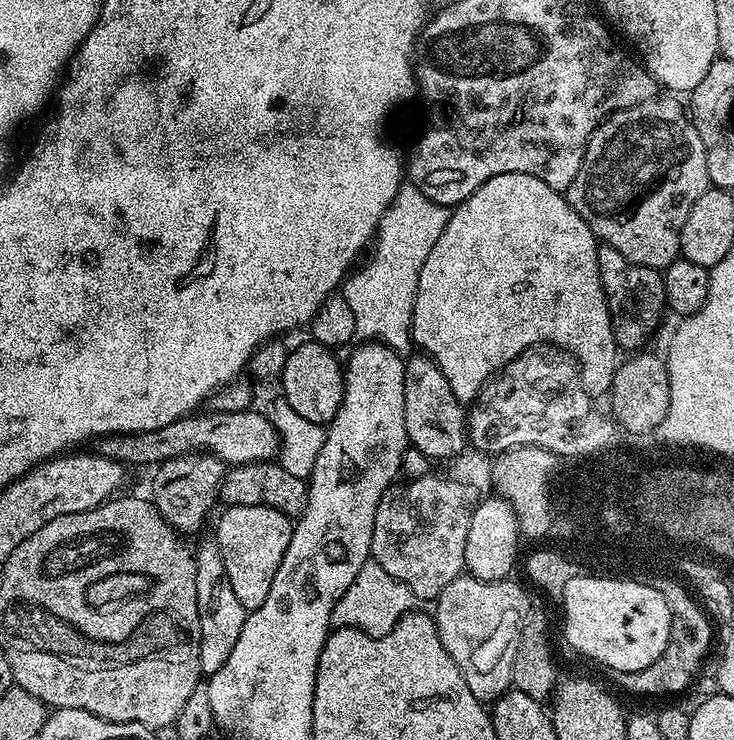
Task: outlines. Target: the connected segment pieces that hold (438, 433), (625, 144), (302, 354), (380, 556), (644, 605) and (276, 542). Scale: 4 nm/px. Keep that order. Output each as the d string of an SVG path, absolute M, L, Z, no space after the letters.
M423 354L409 355L404 361L404 417L409 445L429 461L451 461L465 451L469 443L465 409L454 390L450 390L446 374L442 374L435 362Z
M653 98L614 112L597 126L582 166L566 189L568 204L590 226L597 241L618 250L622 258L638 266L665 269L680 256L680 235L690 206L702 198L708 183L708 155L691 119L672 100Z
M305 339L305 344L293 347L286 358L286 366L278 381L284 387L282 397L293 407L297 414L302 414L309 422L327 426L332 423L334 414L338 414L338 406L342 406L344 393L344 369L341 361L336 361L337 353L333 349Z
M427 474L420 478L409 479L405 481L406 484L400 484L401 482L393 483L393 485L385 489L382 498L379 500L378 510L375 511L374 520L374 533L371 535L371 550L369 555L373 560L373 563L382 566L386 574L390 574L391 577L398 578L405 586L410 590L412 594L417 598L417 601L428 602L435 601L440 596L442 590L446 588L458 575L463 573L465 562L465 548L466 548L466 535L470 526L470 518L472 517L472 509L478 505L482 498L481 489L474 486L468 486L468 484L460 484L460 482L454 481L449 476L443 476L440 478L434 476L434 474Z
M577 574L566 582L564 636L588 660L612 668L613 673L646 670L671 641L672 612L667 598L636 584L608 584L601 574Z
M233 504L223 510L225 512L216 524L216 544L220 547L220 560L224 563L223 579L232 587L244 608L260 608L262 602L266 602L274 574L278 574L282 554L286 554L286 546L290 546L293 521L265 504Z

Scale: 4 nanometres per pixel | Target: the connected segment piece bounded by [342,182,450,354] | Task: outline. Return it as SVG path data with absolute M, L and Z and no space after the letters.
M411 182L401 184L398 194L394 194L390 206L382 214L380 224L376 227L374 247L371 249L372 261L365 268L357 267L342 285L344 301L354 313L354 330L361 341L379 342L385 348L393 348L401 354L413 351L412 315L418 290L418 274L422 274L422 266L426 263L430 250L434 250L434 242L438 242L442 230L446 230L449 215L449 205L426 198L426 194L422 194L422 190L418 190Z

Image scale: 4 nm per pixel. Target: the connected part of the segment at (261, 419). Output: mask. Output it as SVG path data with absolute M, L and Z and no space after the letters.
M211 410L205 411L205 416L201 414L189 414L184 416L180 420L170 422L170 426L162 426L158 430L146 430L145 432L131 432L125 436L106 436L99 441L100 448L98 448L99 455L110 458L111 460L118 461L119 464L125 466L131 466L131 464L152 464L151 466L159 466L164 463L165 460L169 460L171 456L181 456L187 452L207 452L210 456L217 456L219 460L225 464L225 466L235 466L237 464L253 464L254 462L262 462L263 460L272 460L273 457L279 453L281 449L280 435L276 432L274 426L271 424L267 415L263 411L256 412L257 410L245 410L243 412L214 412Z

